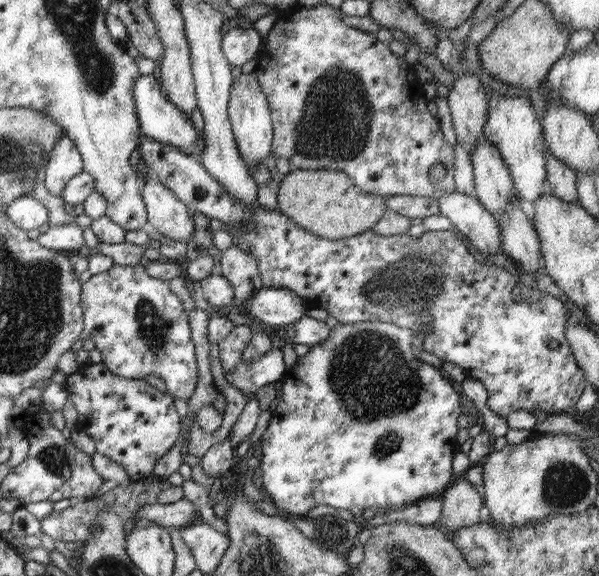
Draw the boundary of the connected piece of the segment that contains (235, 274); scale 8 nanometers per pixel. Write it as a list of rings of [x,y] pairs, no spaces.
[[[237,236],[233,246],[222,253],[222,276],[234,289],[235,302],[240,305],[265,287],[257,260],[245,249],[239,248]]]

